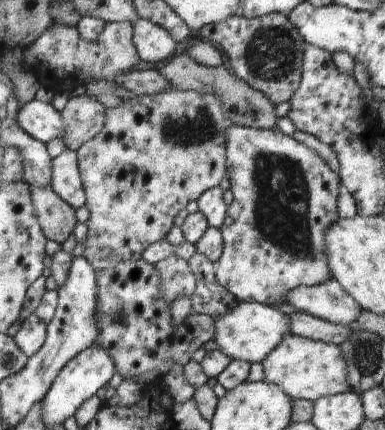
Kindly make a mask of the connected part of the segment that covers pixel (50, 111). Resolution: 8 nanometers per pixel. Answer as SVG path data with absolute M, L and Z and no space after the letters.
M33 100L23 105L18 118L23 129L42 142L66 137L66 119L53 103Z

